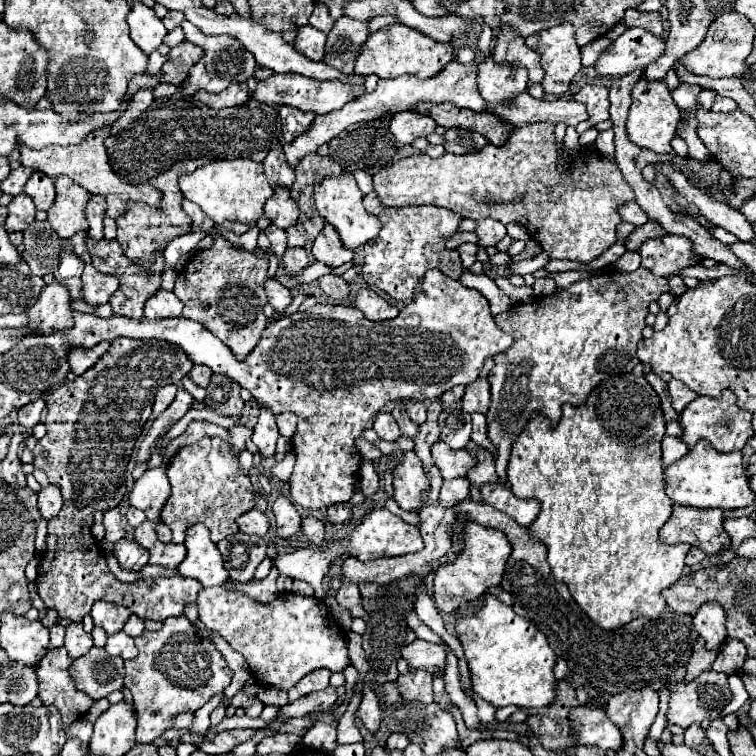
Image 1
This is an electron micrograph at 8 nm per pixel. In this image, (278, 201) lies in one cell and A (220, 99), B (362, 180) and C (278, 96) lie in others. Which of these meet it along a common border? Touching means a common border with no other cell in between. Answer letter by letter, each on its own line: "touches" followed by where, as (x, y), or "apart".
A: apart
B: apart
C: apart

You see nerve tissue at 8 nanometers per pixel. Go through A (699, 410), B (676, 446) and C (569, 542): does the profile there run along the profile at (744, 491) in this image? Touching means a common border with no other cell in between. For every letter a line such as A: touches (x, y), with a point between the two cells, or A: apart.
A: touches (714, 447)
B: touches (679, 459)
C: touches (665, 487)

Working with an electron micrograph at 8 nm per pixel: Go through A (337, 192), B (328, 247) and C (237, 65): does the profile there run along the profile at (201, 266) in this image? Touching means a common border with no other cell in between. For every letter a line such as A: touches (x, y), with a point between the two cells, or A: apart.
A: apart
B: apart
C: apart

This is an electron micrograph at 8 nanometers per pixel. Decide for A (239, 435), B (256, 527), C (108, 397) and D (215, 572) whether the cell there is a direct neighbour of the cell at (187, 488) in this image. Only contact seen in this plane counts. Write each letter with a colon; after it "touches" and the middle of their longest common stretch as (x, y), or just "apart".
A: touches (230, 448)
B: touches (241, 515)
C: apart
D: touches (203, 526)

